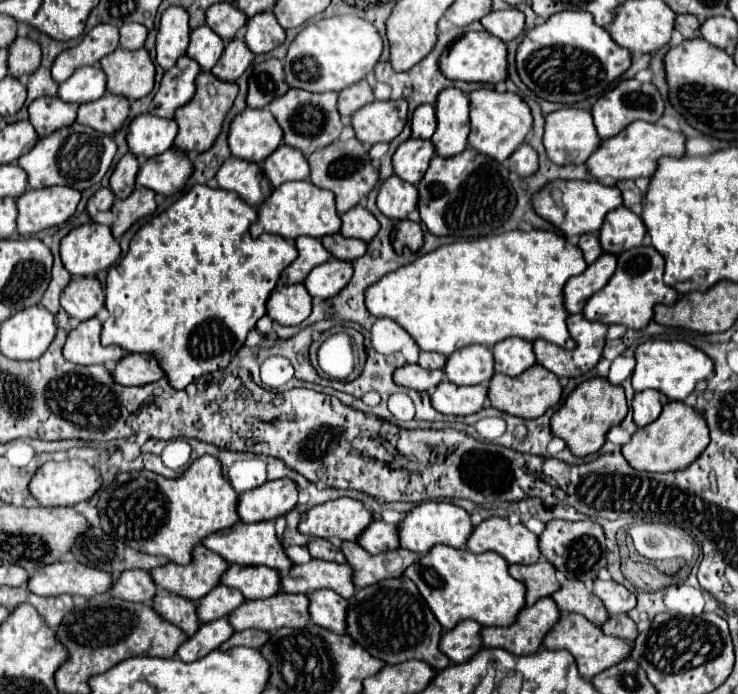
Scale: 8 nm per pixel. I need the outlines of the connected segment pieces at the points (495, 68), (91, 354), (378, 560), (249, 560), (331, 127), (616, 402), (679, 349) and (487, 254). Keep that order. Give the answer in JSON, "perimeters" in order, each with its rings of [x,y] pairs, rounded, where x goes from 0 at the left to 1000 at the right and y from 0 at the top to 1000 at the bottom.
{"perimeters":[[[[634,45],[626,53],[621,53],[607,71],[604,76],[596,79],[593,97],[599,99],[599,108],[604,108],[607,114],[615,117],[645,117],[645,120],[675,120],[680,114],[686,114],[686,68],[683,62],[664,50],[661,45]]],[[[130,457],[117,460],[106,471],[100,471],[84,506],[87,517],[108,526],[144,526],[144,529],[152,529],[157,517],[165,517],[168,506],[163,500],[136,497],[136,474],[138,465]]],[[[466,780],[463,794],[469,797],[472,811],[480,817],[480,843],[485,849],[507,843],[518,834],[542,831],[550,817],[556,817],[569,805],[566,797],[550,791],[534,791],[534,794],[501,800],[493,788],[477,780]]],[[[352,751],[352,754],[339,754],[339,756],[320,754],[312,762],[304,762],[304,765],[295,765],[290,771],[279,774],[276,785],[282,791],[287,791],[290,797],[301,800],[309,811],[320,811],[320,814],[328,814],[328,817],[336,817],[336,814],[360,814],[360,817],[369,817],[369,820],[374,820],[379,826],[388,826],[398,814],[393,808],[393,803],[388,800],[388,791],[385,791],[382,780],[374,771],[371,751]]],[[[390,128],[390,134],[371,143],[371,148],[366,148],[363,157],[385,189],[382,203],[409,218],[417,226],[425,218],[455,203],[463,189],[463,174],[455,157],[455,146],[458,146],[458,134],[420,134],[409,128]]],[[[802,543],[786,552],[764,578],[764,584],[748,598],[745,615],[748,627],[767,635],[770,647],[783,656],[794,659],[799,653],[808,653],[818,641],[818,627],[829,612],[840,612],[843,604],[851,595],[846,561],[840,555],[829,555],[818,543]]],[[[873,491],[862,500],[862,532],[856,537],[856,558],[859,563],[873,563],[873,561],[889,561],[900,566],[908,578],[924,578],[932,572],[943,552],[951,546],[959,546],[965,540],[967,523],[965,517],[938,500],[935,494],[927,491]]],[[[688,333],[669,341],[650,341],[642,347],[618,347],[599,353],[564,376],[531,390],[512,402],[493,419],[496,442],[507,457],[534,460],[572,506],[591,506],[612,512],[615,506],[650,494],[667,500],[686,486],[707,486],[713,491],[737,488],[759,500],[778,500],[767,471],[767,445],[762,416],[767,405],[786,396],[794,388],[789,362],[780,353],[764,347],[764,341],[748,333]]]]}

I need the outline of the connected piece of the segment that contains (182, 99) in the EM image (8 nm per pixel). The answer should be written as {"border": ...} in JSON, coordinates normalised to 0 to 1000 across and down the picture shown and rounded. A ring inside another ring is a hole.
{"border":[[[257,82],[241,85],[241,91],[236,91],[236,97],[230,97],[222,105],[217,117],[217,128],[206,143],[203,163],[222,171],[233,171],[236,160],[252,151],[263,140],[266,131],[263,114],[268,105],[271,105],[271,94],[266,88],[260,88]]]}

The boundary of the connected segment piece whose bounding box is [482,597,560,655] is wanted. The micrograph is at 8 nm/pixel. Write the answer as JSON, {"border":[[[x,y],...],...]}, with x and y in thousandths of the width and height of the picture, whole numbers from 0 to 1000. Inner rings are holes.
{"border":[[[732,863],[726,872],[713,875],[691,903],[656,903],[656,932],[686,935],[694,944],[718,944],[734,935],[734,921],[756,898],[759,880],[751,863]]]}

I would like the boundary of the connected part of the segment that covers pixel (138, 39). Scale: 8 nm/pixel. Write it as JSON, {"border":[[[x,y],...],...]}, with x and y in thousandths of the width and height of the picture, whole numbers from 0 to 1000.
{"border":[[[171,33],[163,39],[163,68],[165,71],[190,71],[198,59],[198,39],[190,33]]]}

